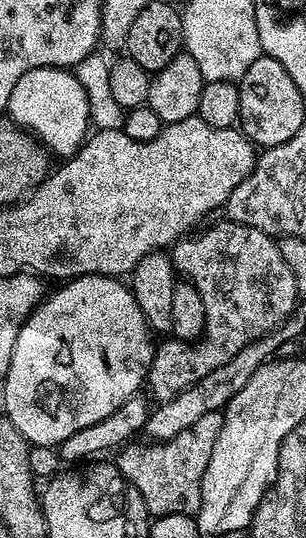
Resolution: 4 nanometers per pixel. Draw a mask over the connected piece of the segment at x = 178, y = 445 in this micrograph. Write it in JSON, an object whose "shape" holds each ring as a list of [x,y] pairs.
{"shape":[[[209,413],[199,419],[193,429],[182,431],[168,441],[155,441],[146,445],[130,443],[117,450],[116,464],[122,477],[144,499],[146,509],[151,518],[167,517],[168,515],[184,515],[194,517],[200,511],[202,498],[202,480],[208,471],[208,459],[212,459],[212,447],[220,436],[222,413]]]}

